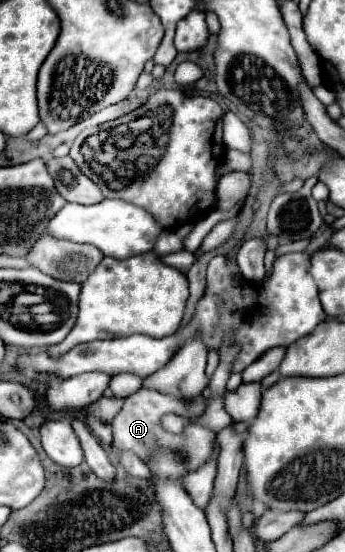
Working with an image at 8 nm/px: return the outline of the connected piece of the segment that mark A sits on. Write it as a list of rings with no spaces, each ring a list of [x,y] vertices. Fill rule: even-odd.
[[[141,388],[137,394],[131,394],[129,398],[125,398],[123,408],[111,422],[113,424],[113,446],[117,450],[129,450],[129,452],[137,454],[143,462],[149,462],[151,458],[157,458],[161,454],[179,454],[185,462],[185,468],[189,472],[195,472],[205,462],[211,460],[213,450],[215,450],[215,438],[217,438],[217,434],[211,428],[207,428],[199,422],[199,418],[205,414],[205,408],[207,408],[207,404],[205,404],[203,394],[187,400],[187,398],[163,394],[153,388]],[[165,414],[177,414],[177,416],[189,420],[181,434],[171,434],[161,426],[161,418]]]

